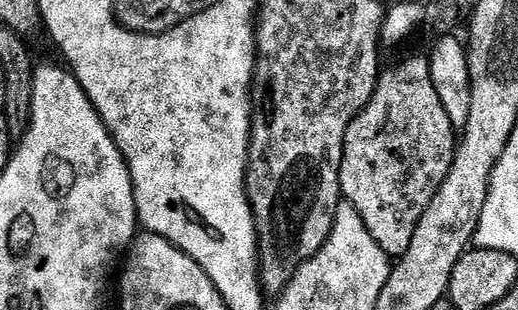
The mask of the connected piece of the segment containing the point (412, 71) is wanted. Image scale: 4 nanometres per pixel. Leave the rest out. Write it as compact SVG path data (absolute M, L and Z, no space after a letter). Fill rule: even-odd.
M426 56L411 57L404 65L399 65L396 69L391 69L382 74L379 78L378 85L375 86L375 94L371 96L371 101L362 113L356 117L354 123L349 127L349 131L345 135L345 147L343 148L343 163L339 168L339 188L342 196L345 198L346 204L353 206L361 215L361 219L365 223L365 227L369 231L369 235L373 235L373 239L377 239L377 243L386 251L387 256L392 259L398 259L403 256L405 251L409 251L409 243L413 243L413 235L417 231L417 223L425 215L425 211L429 207L429 203L433 203L433 199L437 195L437 191L445 183L445 179L449 175L451 165L455 162L455 150L457 148L457 129L455 133L455 125L451 122L452 114L443 106L441 95L437 91L437 87L431 82L431 62ZM380 125L383 133L387 137L379 138L379 133L375 128Z

